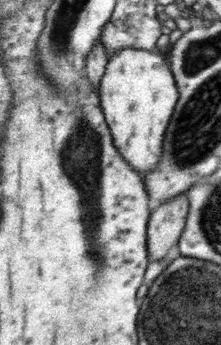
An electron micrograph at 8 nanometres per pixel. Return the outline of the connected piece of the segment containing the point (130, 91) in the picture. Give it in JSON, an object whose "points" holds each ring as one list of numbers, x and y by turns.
{"points":[[121,49,110,56,99,91,117,149,133,170,146,177,147,173,157,170,163,160,168,126,180,101,180,89,169,59,155,51]]}

